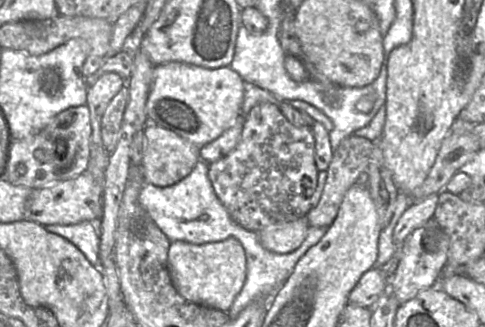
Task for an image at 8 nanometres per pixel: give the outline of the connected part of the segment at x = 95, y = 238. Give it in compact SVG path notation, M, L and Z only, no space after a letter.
M81 221L76 224L46 225L47 231L59 234L72 242L94 266L100 266L99 246L100 236L99 228L95 222Z

